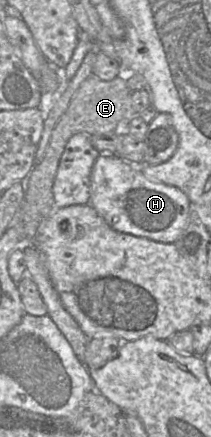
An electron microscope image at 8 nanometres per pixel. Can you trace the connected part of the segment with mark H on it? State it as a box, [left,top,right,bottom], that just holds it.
[90,154,192,243]

